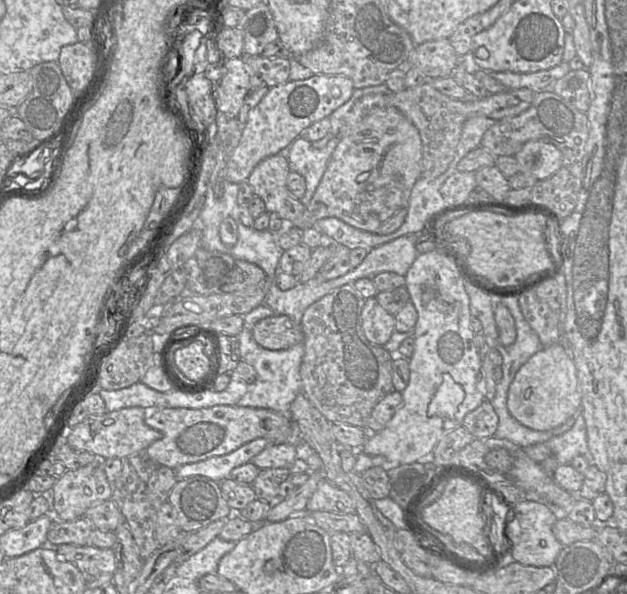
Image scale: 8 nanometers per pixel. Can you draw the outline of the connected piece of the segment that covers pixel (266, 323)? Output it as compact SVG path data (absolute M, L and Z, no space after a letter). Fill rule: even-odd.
M273 315L259 320L252 329L252 337L261 347L269 350L284 350L304 341L301 323L294 322L287 315Z

